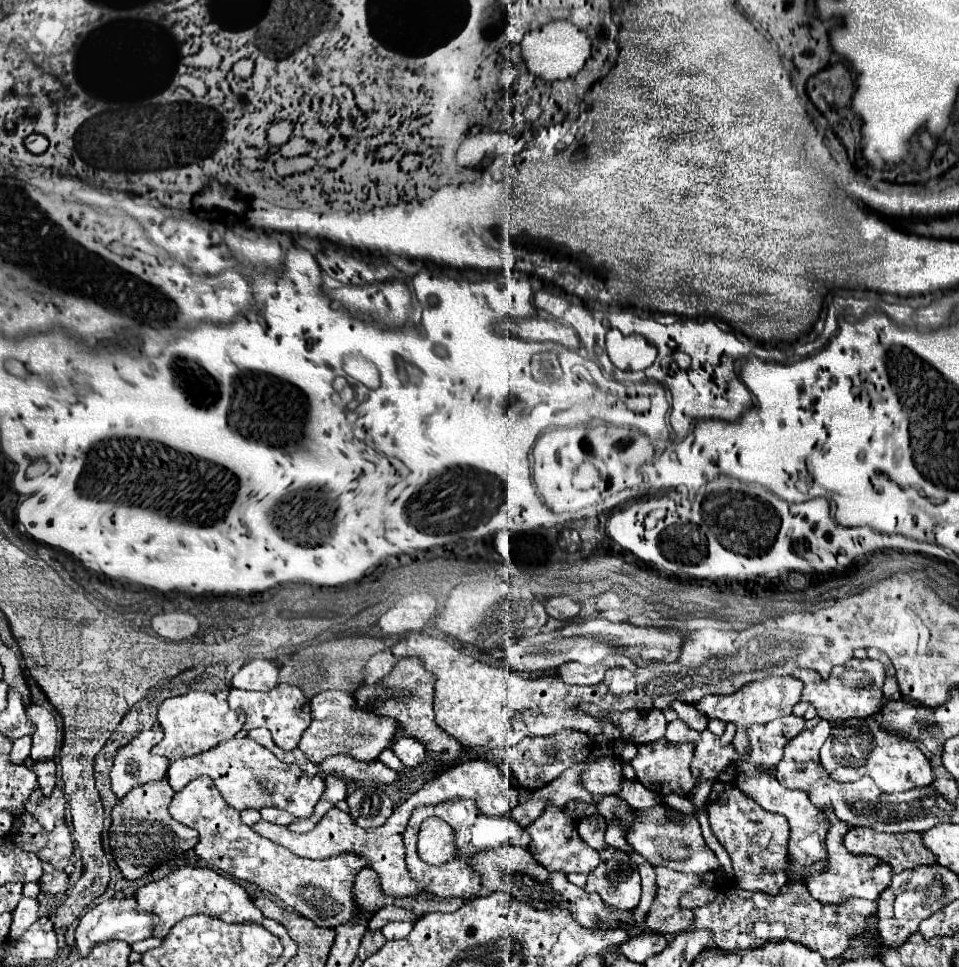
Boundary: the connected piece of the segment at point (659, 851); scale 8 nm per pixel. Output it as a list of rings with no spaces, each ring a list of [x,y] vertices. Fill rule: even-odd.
[[[659,804],[649,810],[637,810],[635,824],[625,834],[625,838],[637,854],[641,854],[647,862],[655,866],[669,866],[671,870],[677,872],[695,872],[695,874],[707,874],[721,866],[715,852],[707,848],[697,818],[693,818],[691,814],[677,812],[665,804]]]

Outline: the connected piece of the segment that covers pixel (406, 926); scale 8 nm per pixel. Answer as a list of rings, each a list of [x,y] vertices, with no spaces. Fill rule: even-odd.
[[[389,922],[381,928],[381,932],[387,940],[397,940],[397,938],[405,938],[411,932],[411,928],[413,928],[411,922]]]

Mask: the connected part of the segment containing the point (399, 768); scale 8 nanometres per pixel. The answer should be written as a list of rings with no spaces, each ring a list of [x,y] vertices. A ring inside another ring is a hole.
[[[391,748],[383,750],[383,752],[381,752],[381,756],[379,756],[379,760],[381,760],[385,766],[389,766],[391,770],[395,770],[395,772],[405,772],[405,766],[403,766],[403,764],[401,764],[401,760],[393,754],[393,750],[391,750]]]

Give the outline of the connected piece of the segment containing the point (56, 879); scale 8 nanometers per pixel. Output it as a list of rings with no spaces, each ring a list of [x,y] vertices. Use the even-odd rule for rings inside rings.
[[[47,862],[43,864],[43,876],[39,880],[39,888],[45,894],[59,894],[65,892],[69,886],[69,878],[63,870],[55,870],[51,868]]]

